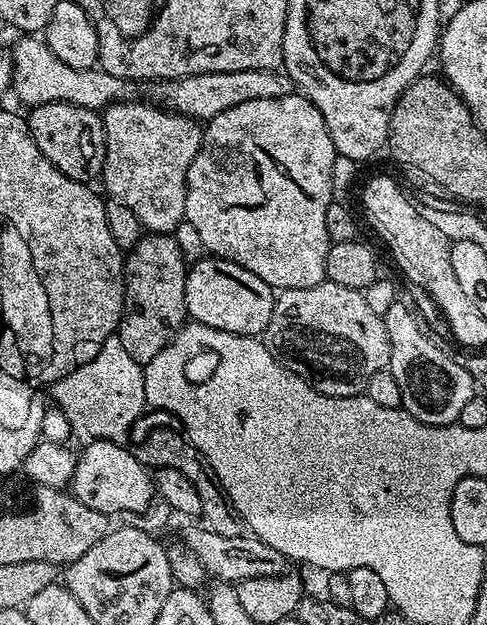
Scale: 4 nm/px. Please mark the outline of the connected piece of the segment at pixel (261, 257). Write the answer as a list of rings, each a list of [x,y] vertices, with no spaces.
[[[295,92],[283,98],[270,100],[248,100],[245,104],[236,104],[236,108],[228,108],[228,112],[220,112],[220,116],[209,119],[202,132],[202,143],[188,168],[186,181],[186,216],[204,240],[206,254],[215,258],[232,260],[232,264],[240,264],[240,268],[248,268],[248,272],[260,276],[264,284],[268,284],[276,292],[312,288],[316,284],[327,281],[326,265],[328,252],[332,245],[328,236],[328,228],[324,225],[324,216],[328,213],[328,204],[332,201],[332,168],[334,167],[334,145],[332,136],[324,124],[324,116],[301,93]]]

